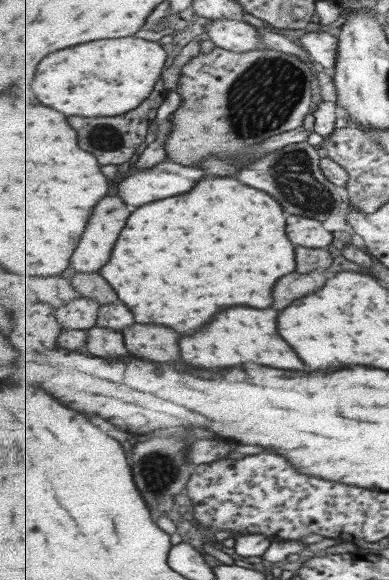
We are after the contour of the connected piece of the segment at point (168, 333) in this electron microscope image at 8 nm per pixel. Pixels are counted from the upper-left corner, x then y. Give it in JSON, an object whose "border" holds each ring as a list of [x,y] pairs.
{"border":[[[135,323],[123,335],[127,335],[127,349],[137,359],[153,363],[177,363],[181,359],[181,335],[171,327]]]}

